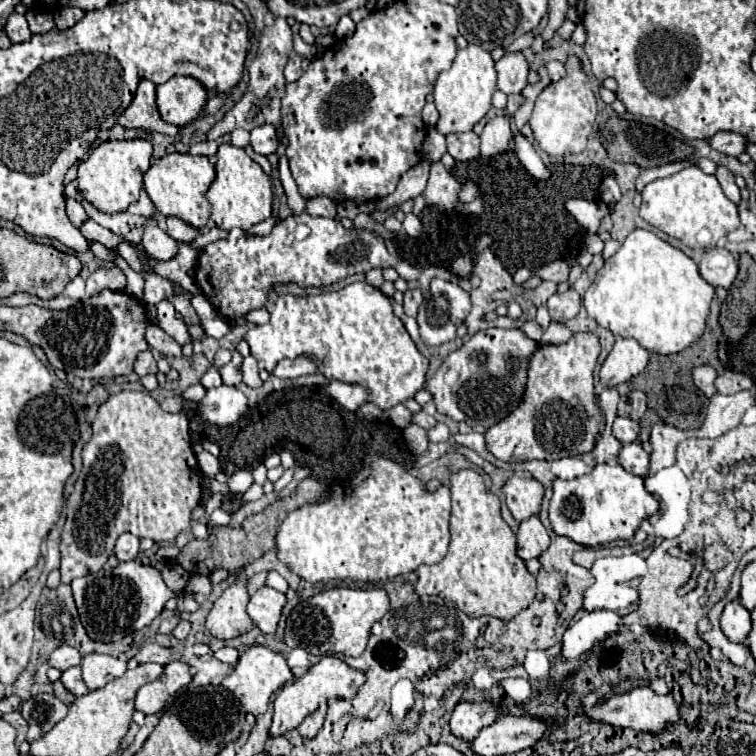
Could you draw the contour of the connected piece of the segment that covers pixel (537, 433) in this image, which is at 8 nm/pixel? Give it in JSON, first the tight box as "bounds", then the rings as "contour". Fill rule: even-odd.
{"bounds":[484,332,606,462],"contour":[[[576,332],[564,344],[538,346],[528,358],[528,376],[522,402],[484,434],[488,452],[504,462],[554,462],[566,456],[582,456],[592,452],[606,422],[594,394],[594,368],[598,356],[600,340],[594,332]]]}

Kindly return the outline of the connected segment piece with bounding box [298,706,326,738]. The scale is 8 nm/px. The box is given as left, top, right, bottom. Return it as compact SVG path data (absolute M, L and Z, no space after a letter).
M320 706L310 716L304 718L304 722L298 726L298 732L304 738L314 738L318 734L318 730L322 728L322 724L324 724L324 716L326 716L326 706Z

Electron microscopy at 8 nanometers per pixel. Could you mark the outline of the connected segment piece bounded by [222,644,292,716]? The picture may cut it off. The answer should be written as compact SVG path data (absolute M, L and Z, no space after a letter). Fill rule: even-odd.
M256 644L256 646L248 648L246 652L240 654L234 670L222 680L222 686L224 686L226 690L230 690L230 692L240 700L240 704L244 706L246 712L258 716L258 714L264 714L264 712L266 712L266 706L268 706L270 696L272 696L280 686L284 686L284 684L290 682L290 680L292 680L292 672L290 672L284 656L276 654L274 650L270 650L270 648L266 648L266 646Z

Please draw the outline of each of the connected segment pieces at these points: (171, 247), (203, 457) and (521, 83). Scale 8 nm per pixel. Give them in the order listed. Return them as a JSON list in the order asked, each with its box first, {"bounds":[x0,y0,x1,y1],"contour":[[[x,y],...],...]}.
[{"bounds":[142,212,178,260],"contour":[[[154,212],[146,218],[142,246],[158,260],[172,260],[178,254],[178,242],[172,240],[160,226],[160,212]]]},{"bounds":[196,450,219,478],"contour":[[[204,450],[204,452],[196,454],[196,460],[200,471],[205,476],[210,476],[210,478],[214,478],[214,476],[219,473],[219,459],[215,456],[212,456],[210,452],[206,452],[206,450]]]},{"bounds":[496,52,528,92],"contour":[[[512,52],[496,62],[498,88],[502,92],[520,92],[526,86],[528,62],[522,52]]]}]

